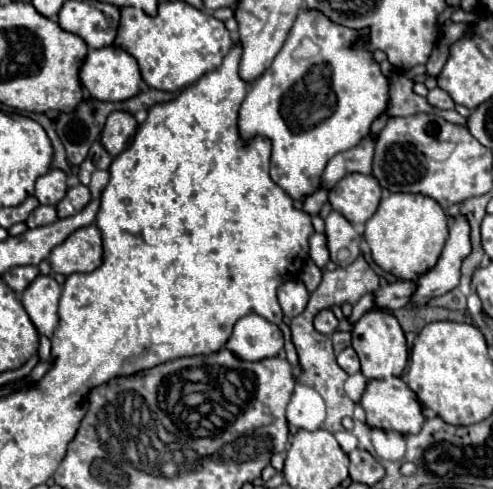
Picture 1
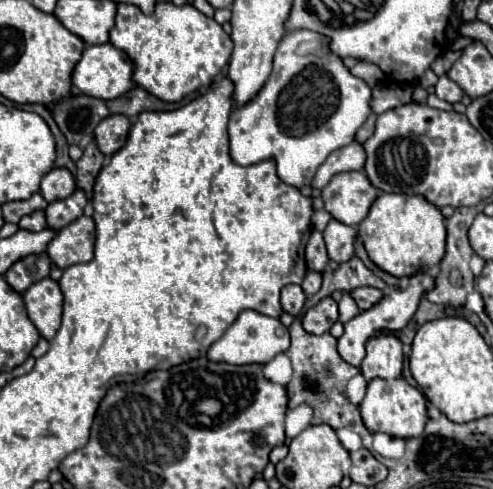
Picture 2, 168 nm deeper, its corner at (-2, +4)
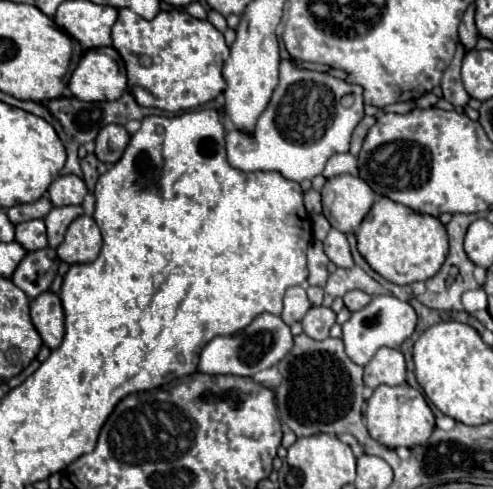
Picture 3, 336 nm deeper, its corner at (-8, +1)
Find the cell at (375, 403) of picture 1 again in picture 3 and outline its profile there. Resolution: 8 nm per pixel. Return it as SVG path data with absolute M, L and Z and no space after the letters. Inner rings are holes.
M408 384L400 386L378 386L370 400L366 402L366 426L370 436L386 448L414 448L428 440L434 430L434 414L426 402L426 398L410 388Z

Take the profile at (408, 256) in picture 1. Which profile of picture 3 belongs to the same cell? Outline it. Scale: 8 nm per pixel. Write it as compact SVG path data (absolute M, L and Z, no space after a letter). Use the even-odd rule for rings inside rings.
M378 198L372 204L356 232L356 240L358 252L370 268L394 284L412 284L432 278L448 254L448 234L438 218L420 214L388 198Z

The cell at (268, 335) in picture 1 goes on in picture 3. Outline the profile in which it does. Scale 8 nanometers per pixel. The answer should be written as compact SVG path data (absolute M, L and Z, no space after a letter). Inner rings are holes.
M260 314L252 324L242 328L230 336L216 336L212 338L200 354L198 370L202 374L218 376L218 374L232 374L232 376L254 376L256 372L278 364L292 348L292 334L288 324L276 314Z

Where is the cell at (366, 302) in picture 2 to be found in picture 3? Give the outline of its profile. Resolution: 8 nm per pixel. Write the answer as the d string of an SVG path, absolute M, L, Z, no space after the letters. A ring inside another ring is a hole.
M352 290L352 292L346 292L342 296L344 300L344 306L350 310L350 312L356 312L360 308L364 308L368 302L370 302L370 296L366 292L360 292L360 290Z

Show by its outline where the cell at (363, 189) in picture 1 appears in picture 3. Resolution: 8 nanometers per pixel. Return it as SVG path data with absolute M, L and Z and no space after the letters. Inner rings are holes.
M340 174L322 188L322 214L340 232L356 232L374 202L374 192L360 176Z

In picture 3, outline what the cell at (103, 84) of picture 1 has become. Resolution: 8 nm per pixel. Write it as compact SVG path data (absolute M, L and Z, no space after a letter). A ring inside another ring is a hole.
M92 48L80 58L68 80L74 98L82 102L98 102L118 100L122 96L126 90L126 72L106 50L112 48Z

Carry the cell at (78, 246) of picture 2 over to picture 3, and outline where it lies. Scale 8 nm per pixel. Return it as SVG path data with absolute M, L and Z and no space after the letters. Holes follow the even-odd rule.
M78 216L66 230L64 242L58 246L58 258L68 264L86 264L96 260L102 248L100 230L90 216Z

